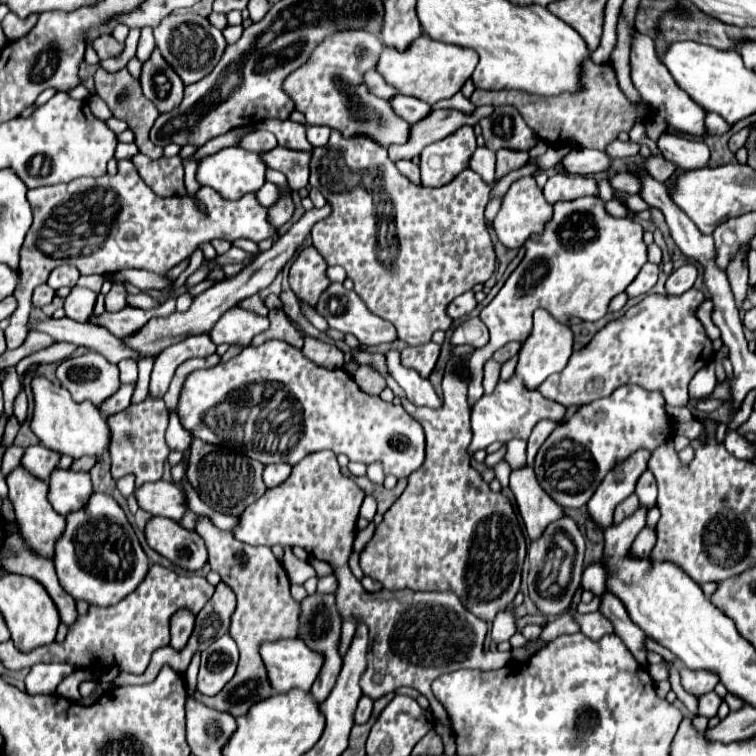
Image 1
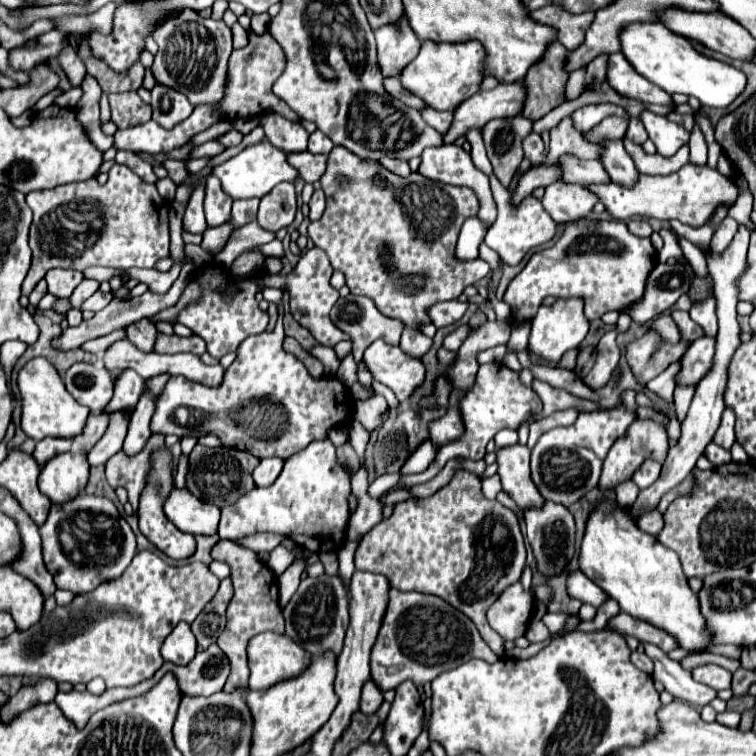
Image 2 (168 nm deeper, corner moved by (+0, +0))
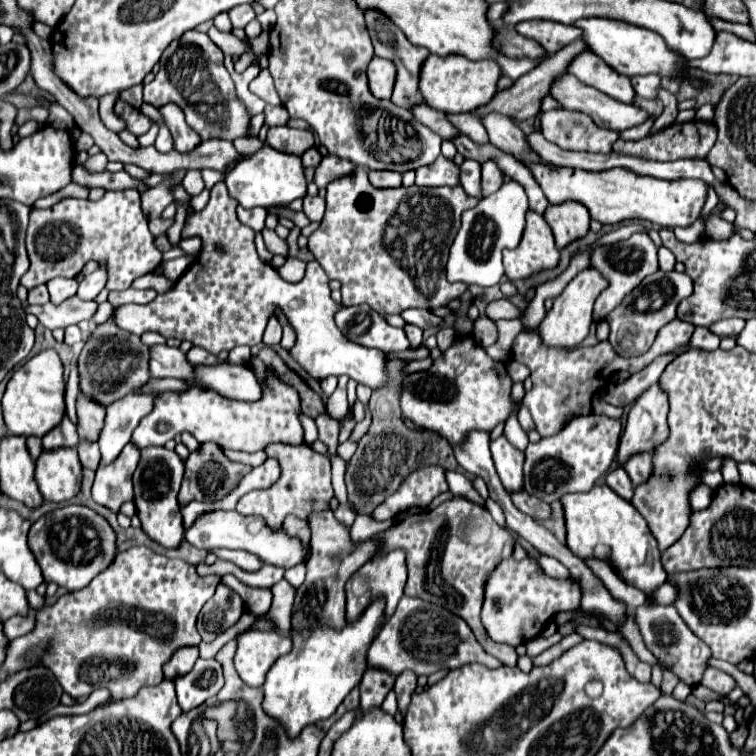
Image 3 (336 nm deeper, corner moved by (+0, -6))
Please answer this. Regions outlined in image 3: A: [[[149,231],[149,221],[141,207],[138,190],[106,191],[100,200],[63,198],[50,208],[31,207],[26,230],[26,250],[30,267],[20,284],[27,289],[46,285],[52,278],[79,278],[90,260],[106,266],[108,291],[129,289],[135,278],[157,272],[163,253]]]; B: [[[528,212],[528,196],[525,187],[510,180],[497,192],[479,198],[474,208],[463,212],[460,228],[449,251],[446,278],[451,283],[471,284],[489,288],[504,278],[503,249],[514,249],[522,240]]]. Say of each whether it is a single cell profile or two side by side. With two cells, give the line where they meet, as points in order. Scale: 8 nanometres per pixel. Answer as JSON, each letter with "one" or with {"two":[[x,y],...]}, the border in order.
{"A":"one","B":"one"}

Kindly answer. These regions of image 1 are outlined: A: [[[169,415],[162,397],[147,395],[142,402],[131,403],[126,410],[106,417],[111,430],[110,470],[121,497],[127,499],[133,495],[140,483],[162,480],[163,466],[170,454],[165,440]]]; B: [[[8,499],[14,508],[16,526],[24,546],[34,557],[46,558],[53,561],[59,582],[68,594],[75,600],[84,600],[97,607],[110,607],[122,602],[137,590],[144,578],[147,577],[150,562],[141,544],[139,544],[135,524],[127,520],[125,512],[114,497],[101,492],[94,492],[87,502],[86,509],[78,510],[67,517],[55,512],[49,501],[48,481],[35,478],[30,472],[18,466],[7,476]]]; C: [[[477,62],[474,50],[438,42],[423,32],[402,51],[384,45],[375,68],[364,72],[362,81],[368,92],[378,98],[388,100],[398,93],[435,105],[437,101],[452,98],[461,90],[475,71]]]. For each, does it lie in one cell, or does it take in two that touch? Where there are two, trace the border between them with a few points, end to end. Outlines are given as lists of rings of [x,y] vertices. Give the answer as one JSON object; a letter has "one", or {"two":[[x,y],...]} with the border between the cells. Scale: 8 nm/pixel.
{"A":{"two":[[116,479],[131,473],[134,476],[134,484],[136,486]]},"B":{"two":[[66,517],[65,529],[54,545],[53,560]]},"C":{"two":[[374,68],[384,81],[396,92]]}}

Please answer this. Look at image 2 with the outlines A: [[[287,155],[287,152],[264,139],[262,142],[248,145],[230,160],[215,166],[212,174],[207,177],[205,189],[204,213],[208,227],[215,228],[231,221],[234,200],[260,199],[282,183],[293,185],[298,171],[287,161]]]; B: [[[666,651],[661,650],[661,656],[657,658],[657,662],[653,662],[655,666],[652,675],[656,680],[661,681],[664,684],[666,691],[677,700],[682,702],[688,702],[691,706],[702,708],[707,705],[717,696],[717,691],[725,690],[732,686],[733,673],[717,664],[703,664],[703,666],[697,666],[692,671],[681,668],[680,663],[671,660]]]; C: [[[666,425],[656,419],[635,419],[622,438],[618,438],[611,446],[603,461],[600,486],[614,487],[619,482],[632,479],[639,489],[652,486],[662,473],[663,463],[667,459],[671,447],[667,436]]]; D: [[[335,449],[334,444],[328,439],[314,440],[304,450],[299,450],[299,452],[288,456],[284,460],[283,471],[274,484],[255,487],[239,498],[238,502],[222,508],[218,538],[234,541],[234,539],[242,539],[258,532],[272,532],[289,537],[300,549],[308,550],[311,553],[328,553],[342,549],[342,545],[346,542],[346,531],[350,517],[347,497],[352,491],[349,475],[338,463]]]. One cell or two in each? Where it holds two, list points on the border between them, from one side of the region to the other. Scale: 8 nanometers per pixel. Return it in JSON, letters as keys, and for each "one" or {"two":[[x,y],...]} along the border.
{"A":{"two":[[211,175],[214,175],[220,181],[221,188],[234,199]]},"B":{"two":[[692,671],[691,676],[695,680],[709,685],[716,691]]},"C":{"two":[[662,463],[653,458],[645,459],[632,473],[632,478]]},"D":"one"}

